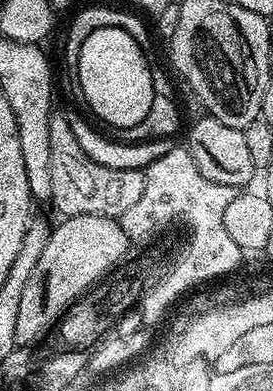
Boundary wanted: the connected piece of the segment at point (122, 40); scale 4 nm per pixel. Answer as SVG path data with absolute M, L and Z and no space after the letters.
M126 27L95 30L85 39L80 50L77 88L83 91L82 103L96 121L108 120L112 126L119 120L128 126L141 122L157 95L147 56L128 32Z

